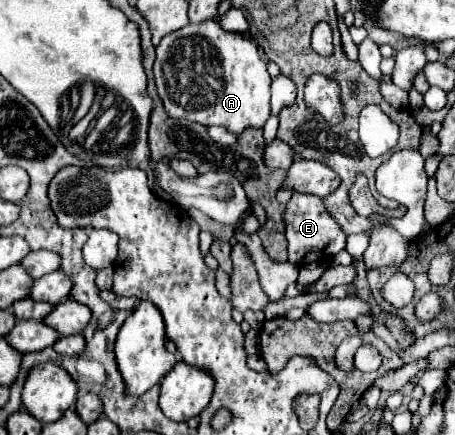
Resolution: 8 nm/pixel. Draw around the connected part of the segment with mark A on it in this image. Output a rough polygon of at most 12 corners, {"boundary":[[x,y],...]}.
{"boundary":[[187,24],[157,46],[173,118],[263,128],[271,76],[251,34]]}

